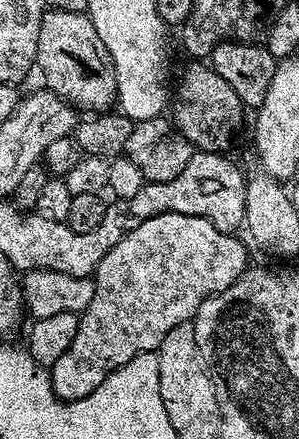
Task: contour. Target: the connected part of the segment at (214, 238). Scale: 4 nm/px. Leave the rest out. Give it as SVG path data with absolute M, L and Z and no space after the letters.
M161 214L144 220L144 224L124 234L120 244L109 250L94 269L92 300L79 317L76 340L72 340L68 352L48 370L48 386L53 397L62 402L84 400L96 392L116 368L128 364L132 356L157 351L164 336L168 336L176 324L191 321L206 298L224 292L224 288L231 286L247 269L246 246L238 236L220 232L220 228L200 216Z

